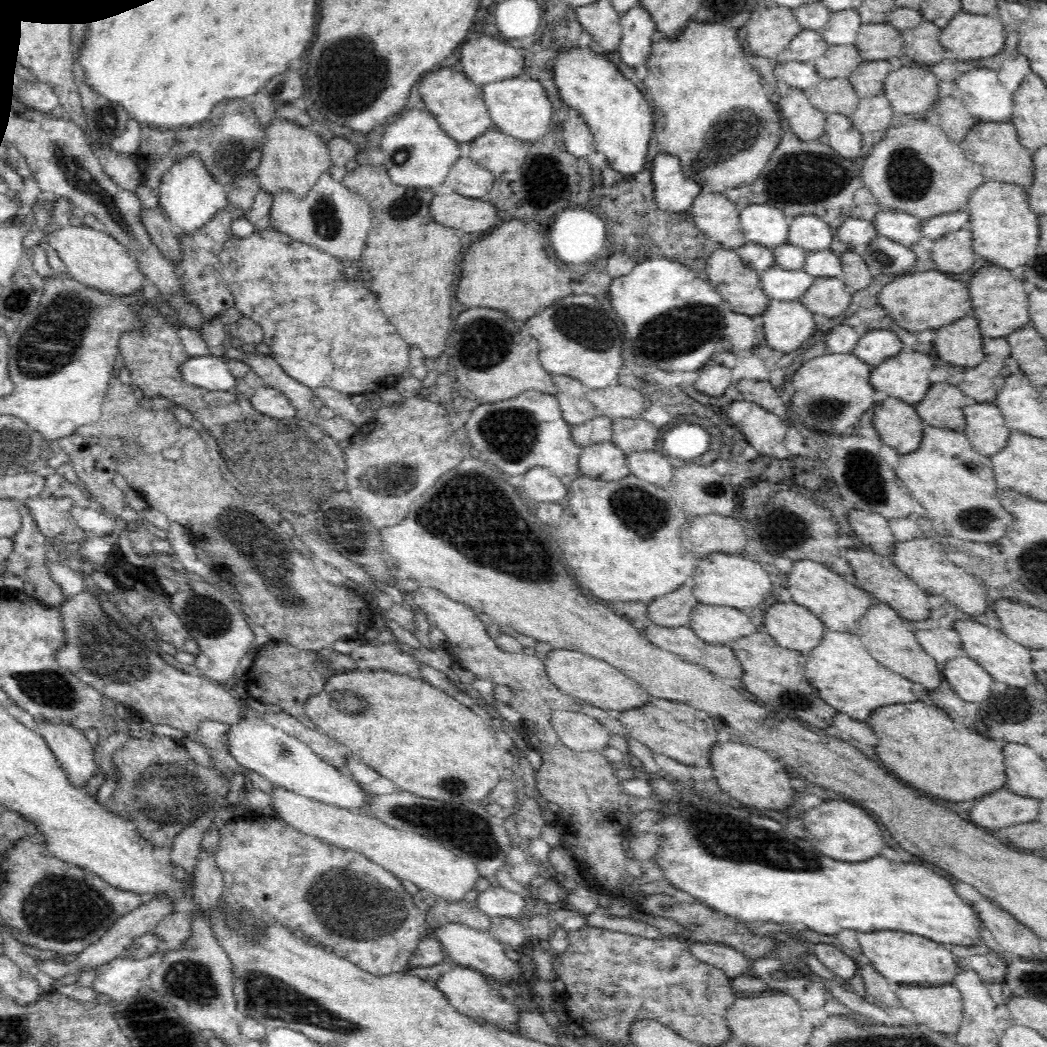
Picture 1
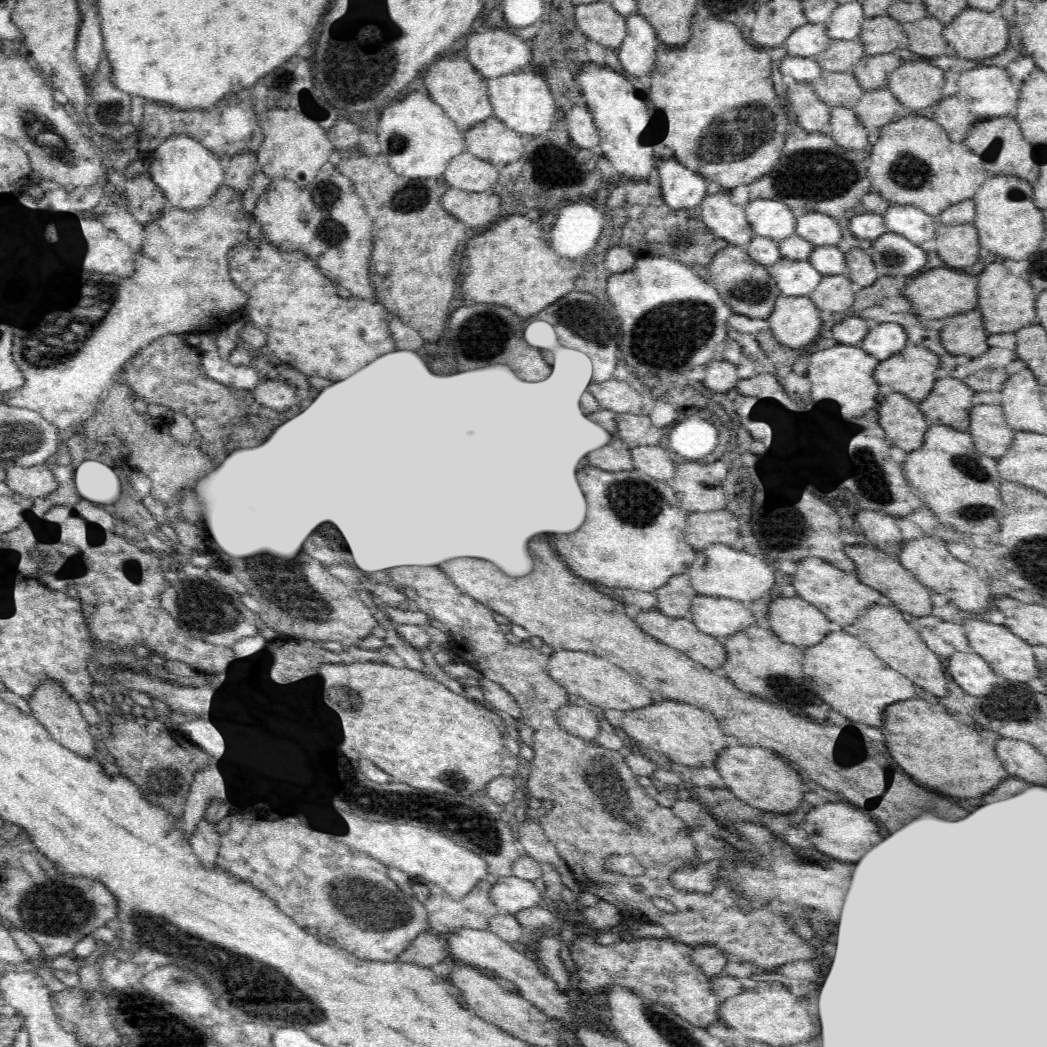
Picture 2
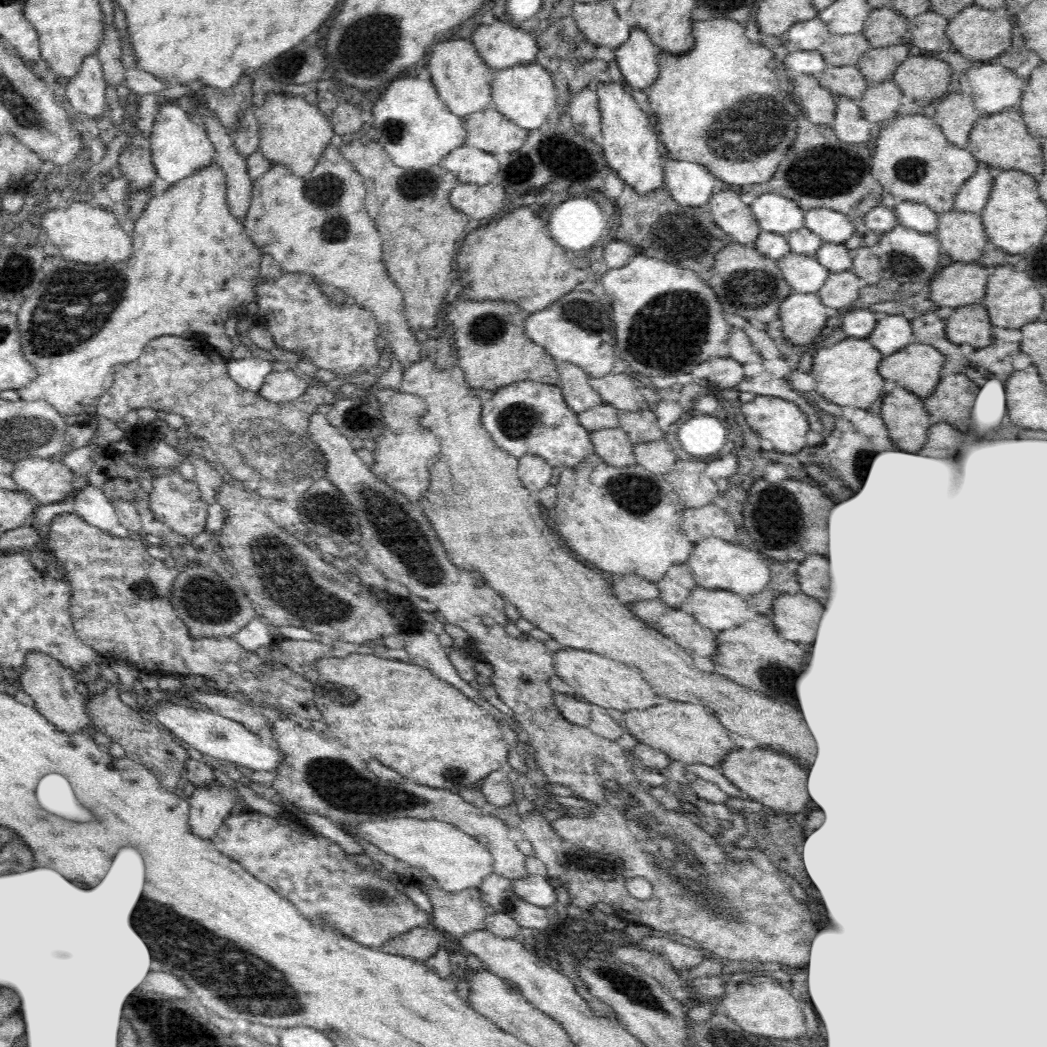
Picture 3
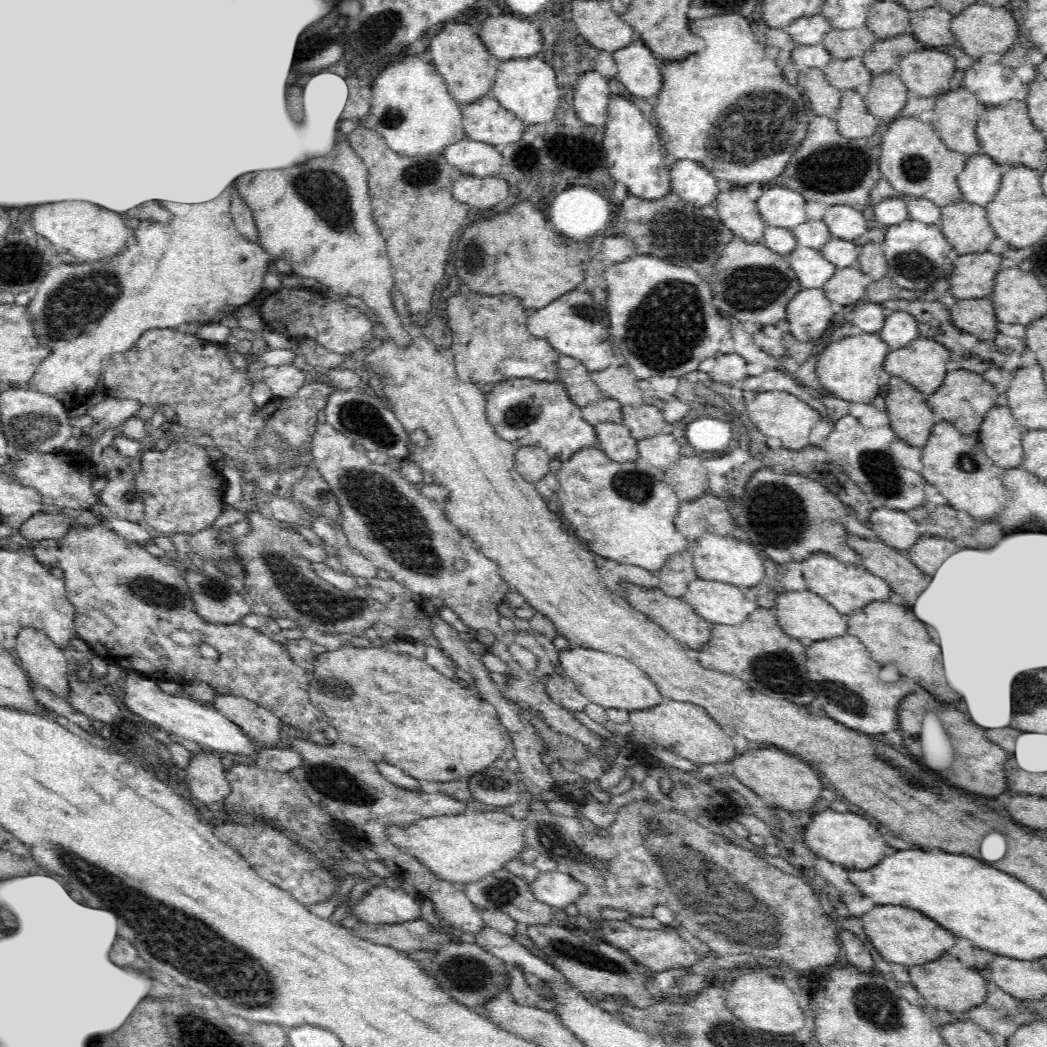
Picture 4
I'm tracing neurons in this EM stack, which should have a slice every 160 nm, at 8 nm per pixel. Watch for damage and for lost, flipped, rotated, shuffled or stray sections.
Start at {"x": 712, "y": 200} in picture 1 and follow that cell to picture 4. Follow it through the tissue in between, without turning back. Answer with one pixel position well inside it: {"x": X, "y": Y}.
{"x": 738, "y": 213}

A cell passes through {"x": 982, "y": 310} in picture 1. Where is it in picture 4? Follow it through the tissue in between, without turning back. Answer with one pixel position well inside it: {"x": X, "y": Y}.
{"x": 1019, "y": 299}

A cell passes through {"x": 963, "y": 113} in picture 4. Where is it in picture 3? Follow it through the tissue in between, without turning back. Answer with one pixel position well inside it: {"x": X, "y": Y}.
{"x": 957, "y": 114}

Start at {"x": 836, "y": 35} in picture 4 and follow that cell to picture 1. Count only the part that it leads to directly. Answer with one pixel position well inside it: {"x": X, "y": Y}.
{"x": 841, "y": 61}

